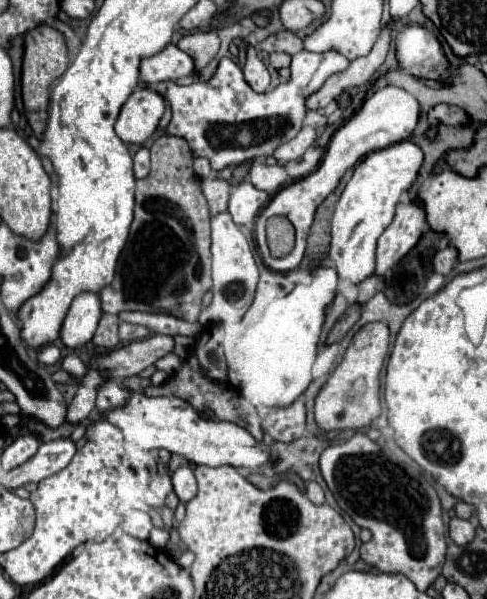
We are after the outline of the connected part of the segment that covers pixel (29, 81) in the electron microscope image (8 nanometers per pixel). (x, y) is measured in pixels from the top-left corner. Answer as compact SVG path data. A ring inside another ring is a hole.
M47 23L37 25L33 31L25 33L25 51L23 51L23 71L21 71L21 97L27 109L29 125L37 139L43 137L47 125L47 105L49 105L49 87L51 83L65 73L69 59L67 59L67 45L65 37Z

